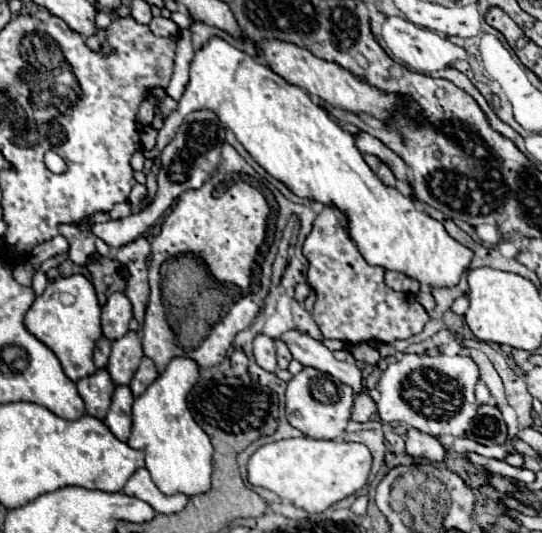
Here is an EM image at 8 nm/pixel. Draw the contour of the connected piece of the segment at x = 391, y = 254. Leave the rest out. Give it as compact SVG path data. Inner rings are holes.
M212 37L194 53L190 83L178 109L158 131L154 149L143 149L146 159L159 157L172 141L182 119L196 109L212 109L230 127L252 159L282 181L294 195L336 207L348 219L348 235L370 265L400 271L430 287L454 287L468 269L472 251L454 241L442 223L418 211L410 197L384 185L362 159L354 135L344 131L310 95L286 83L268 65L244 51Z

